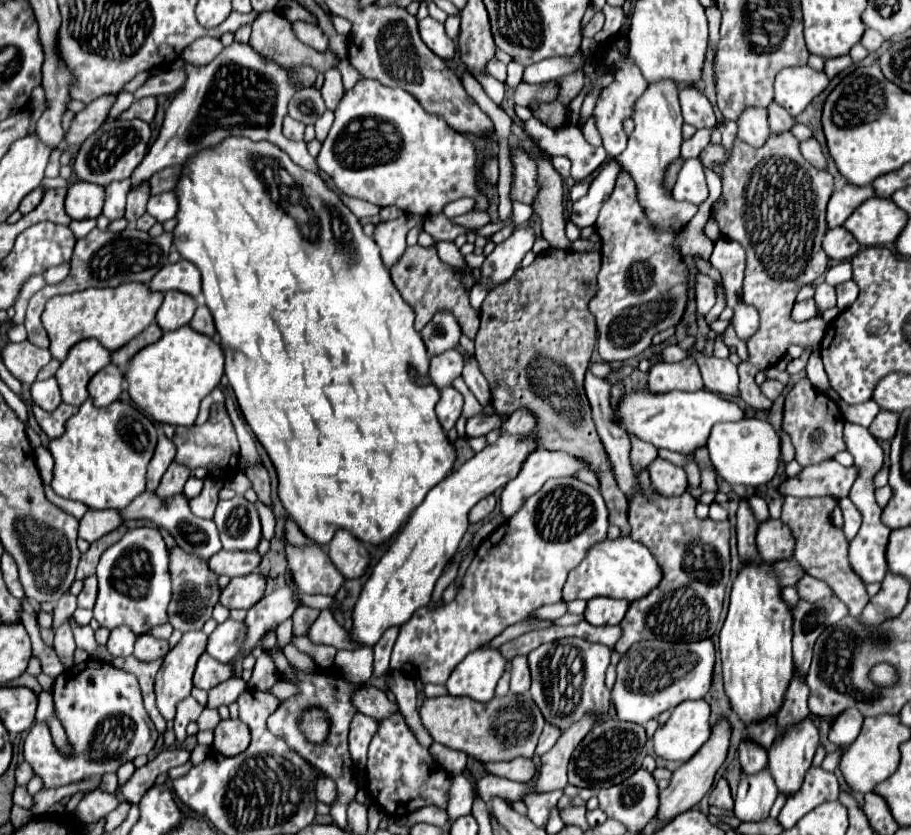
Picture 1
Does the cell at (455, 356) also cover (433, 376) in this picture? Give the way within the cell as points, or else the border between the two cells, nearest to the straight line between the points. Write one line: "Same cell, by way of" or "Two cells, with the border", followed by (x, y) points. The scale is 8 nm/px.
Same cell, by way of (443, 358)

